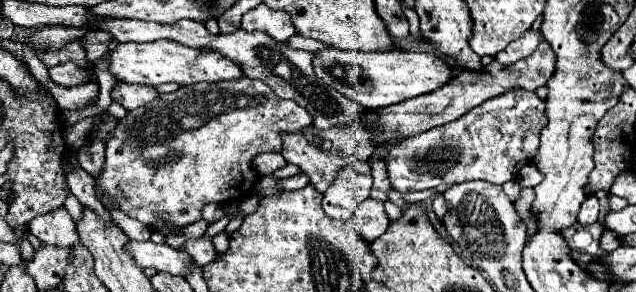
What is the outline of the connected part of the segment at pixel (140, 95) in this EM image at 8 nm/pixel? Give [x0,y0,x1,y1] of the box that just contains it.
[111,84,159,110]

